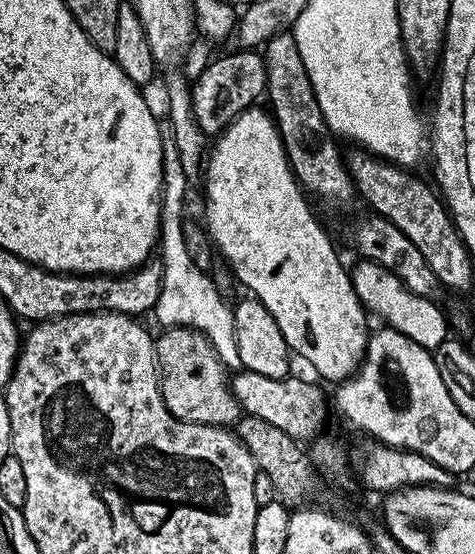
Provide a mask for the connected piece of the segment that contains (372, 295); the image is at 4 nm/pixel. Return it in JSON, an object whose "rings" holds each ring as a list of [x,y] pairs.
{"rings":[[[361,259],[358,262],[358,265],[351,269],[353,286],[361,304],[372,316],[374,313],[375,316],[382,317],[385,320],[382,322],[388,328],[407,335],[407,339],[419,343],[419,347],[424,349],[435,350],[439,343],[446,341],[451,333],[451,325],[447,320],[447,313],[445,317],[444,311],[436,305],[436,300],[415,295],[410,289],[403,287],[403,283],[394,273],[373,261]]]}

